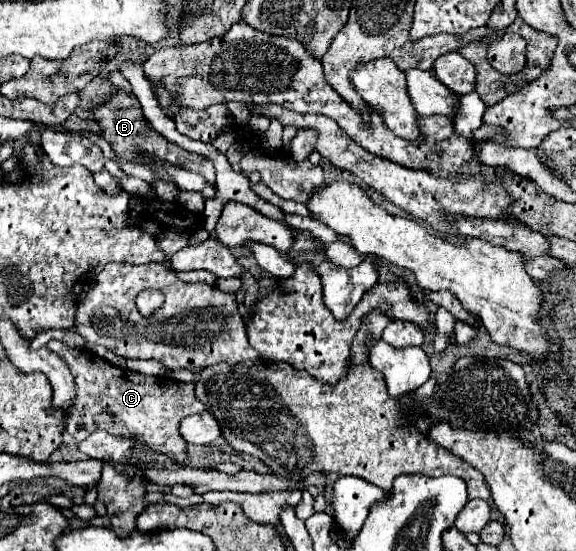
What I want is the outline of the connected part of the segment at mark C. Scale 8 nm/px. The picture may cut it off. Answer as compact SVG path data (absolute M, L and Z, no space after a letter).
M51 340L47 348L55 350L75 376L77 396L67 416L67 432L77 442L85 440L95 430L105 430L113 436L133 438L137 446L147 446L155 452L167 454L181 466L187 464L187 442L177 434L177 424L181 418L205 410L205 404L193 394L193 384L177 382L167 376L143 376L127 368L117 368L89 350L69 348L57 340Z

